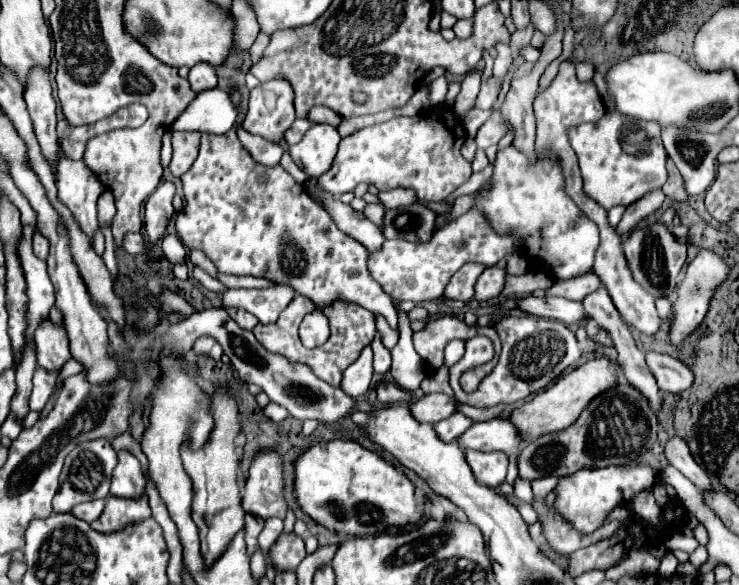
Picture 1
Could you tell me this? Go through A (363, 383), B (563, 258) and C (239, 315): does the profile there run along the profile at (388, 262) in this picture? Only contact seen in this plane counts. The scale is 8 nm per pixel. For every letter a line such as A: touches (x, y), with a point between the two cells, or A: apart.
A: apart
B: touches (499, 231)
C: apart

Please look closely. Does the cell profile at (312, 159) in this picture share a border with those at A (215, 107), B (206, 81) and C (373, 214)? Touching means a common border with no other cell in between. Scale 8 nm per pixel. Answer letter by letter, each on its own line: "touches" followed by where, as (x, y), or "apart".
A: apart
B: apart
C: apart

